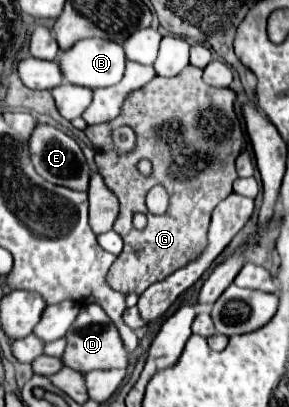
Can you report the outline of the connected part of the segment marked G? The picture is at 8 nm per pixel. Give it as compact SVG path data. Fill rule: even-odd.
M187 65L179 75L167 79L167 77L153 77L147 85L131 91L127 95L127 101L123 101L123 109L115 121L99 123L99 125L89 125L85 127L87 139L95 145L95 165L99 175L103 177L107 189L119 199L119 217L115 219L113 231L117 231L125 243L123 251L117 255L115 263L111 265L107 273L107 283L115 291L123 291L125 295L137 293L141 295L149 285L163 281L169 277L173 271L181 269L183 265L191 263L195 257L203 253L207 247L207 229L211 221L211 211L233 191L231 185L237 179L235 171L235 159L245 147L245 137L241 131L241 123L237 121L237 115L233 111L233 101L235 93L227 87L211 87L203 83L201 79L203 71L199 67ZM129 125L135 131L137 143L133 151L123 153L111 143L111 131L113 127ZM141 159L149 159L153 163L153 173L147 177L139 173L137 163ZM163 185L169 193L169 209L163 215L153 215L145 207L145 195L149 193L151 187ZM135 213L145 213L147 215L147 227L143 231L137 231L133 227L133 215Z

